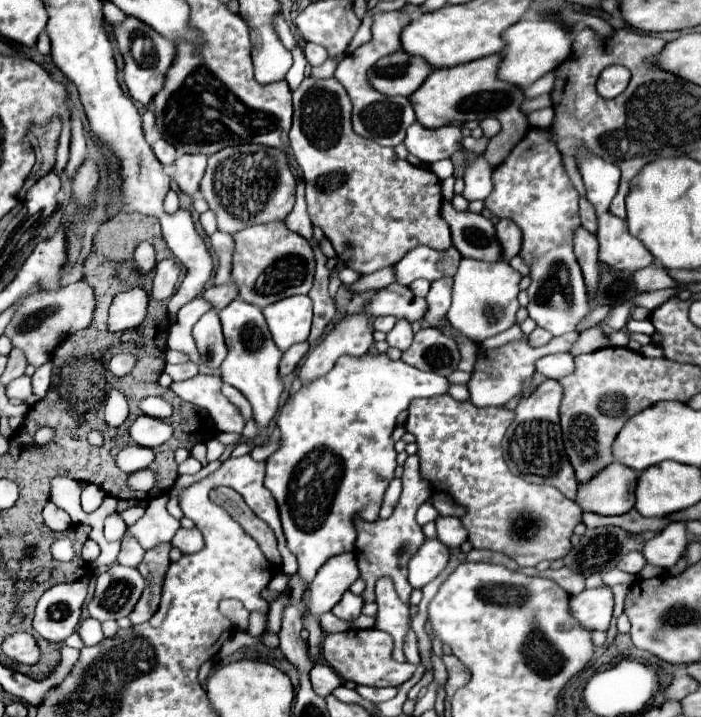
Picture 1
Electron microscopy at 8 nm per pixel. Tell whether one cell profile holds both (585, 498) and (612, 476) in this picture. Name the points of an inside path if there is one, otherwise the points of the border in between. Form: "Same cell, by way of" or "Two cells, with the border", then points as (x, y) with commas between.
Same cell, by way of (603, 493)

